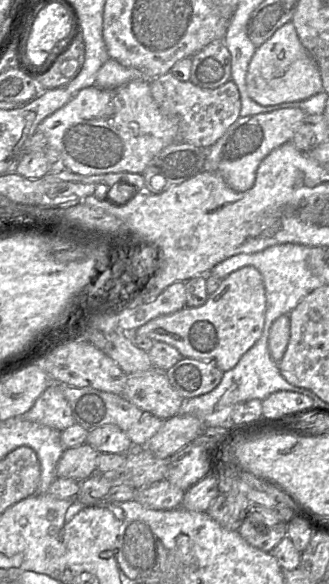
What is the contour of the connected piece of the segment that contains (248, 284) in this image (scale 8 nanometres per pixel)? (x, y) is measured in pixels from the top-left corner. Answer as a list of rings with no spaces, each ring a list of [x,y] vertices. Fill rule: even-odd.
[[[246,266],[246,267],[242,267],[232,272],[230,275],[222,279],[221,284],[218,287],[218,289],[214,293],[208,296],[208,299],[204,305],[200,307],[195,307],[195,308],[186,306],[183,309],[173,314],[163,315],[158,318],[155,318],[149,321],[148,323],[146,323],[145,325],[136,329],[130,336],[131,337],[144,336],[144,337],[148,337],[152,339],[154,342],[157,341],[157,342],[167,343],[173,346],[174,348],[176,348],[180,352],[180,354],[183,356],[183,358],[190,358],[190,359],[194,359],[198,361],[208,362],[208,363],[216,365],[223,372],[227,372],[233,369],[238,364],[241,357],[248,350],[250,350],[255,345],[255,343],[260,339],[262,332],[263,332],[263,328],[264,328],[265,315],[266,315],[266,292],[265,292],[263,277],[261,273],[259,272],[259,270],[257,270],[255,267]]]

